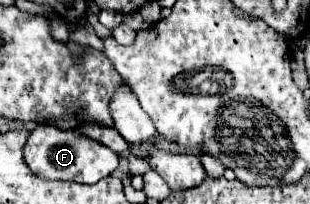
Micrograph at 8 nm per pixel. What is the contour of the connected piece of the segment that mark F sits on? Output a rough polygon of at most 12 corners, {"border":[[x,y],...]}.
{"border":[[37,125],[23,149],[43,179],[97,183],[117,153],[79,131]]}

